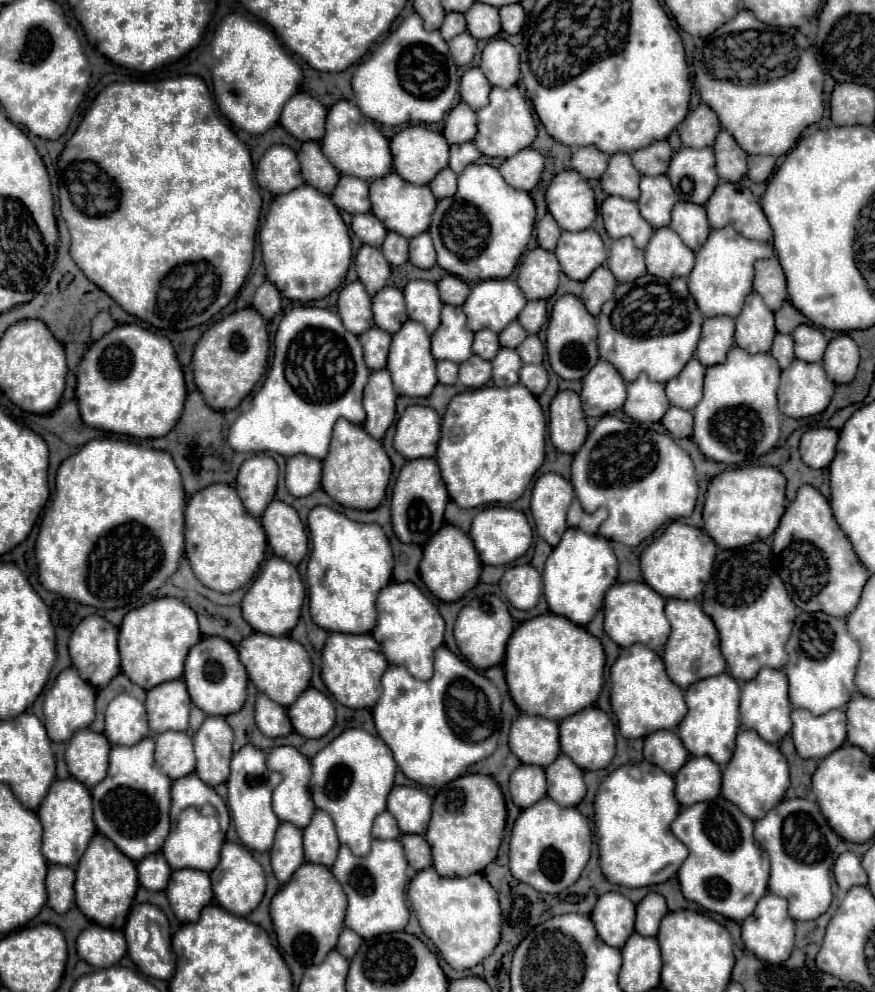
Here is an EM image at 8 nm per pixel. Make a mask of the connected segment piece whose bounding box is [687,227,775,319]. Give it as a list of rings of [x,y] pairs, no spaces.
[[[733,227],[713,229],[711,235],[707,237],[707,243],[697,251],[695,267],[687,279],[691,295],[695,297],[703,317],[709,319],[711,315],[727,315],[727,317],[739,315],[745,297],[753,289],[755,261],[769,259],[771,255],[775,255],[775,251],[767,243],[745,239]]]

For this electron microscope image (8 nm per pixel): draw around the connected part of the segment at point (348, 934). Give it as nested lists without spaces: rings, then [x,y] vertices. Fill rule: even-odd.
[[[345,927],[345,929],[341,931],[341,935],[339,935],[337,951],[339,951],[343,957],[353,959],[353,955],[355,955],[357,949],[359,949],[359,945],[361,945],[361,937],[359,937],[355,931],[351,931],[351,929]]]

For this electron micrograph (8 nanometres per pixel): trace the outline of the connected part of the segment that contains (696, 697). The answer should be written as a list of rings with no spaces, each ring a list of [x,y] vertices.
[[[729,673],[701,679],[685,691],[689,707],[685,719],[679,723],[679,737],[691,755],[707,755],[717,765],[727,765],[735,751],[735,737],[739,731],[739,685]]]

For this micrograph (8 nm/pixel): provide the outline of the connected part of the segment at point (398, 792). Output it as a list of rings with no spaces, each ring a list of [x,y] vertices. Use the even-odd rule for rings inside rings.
[[[395,786],[387,799],[387,811],[395,815],[401,833],[425,833],[431,819],[431,797],[417,786]]]

